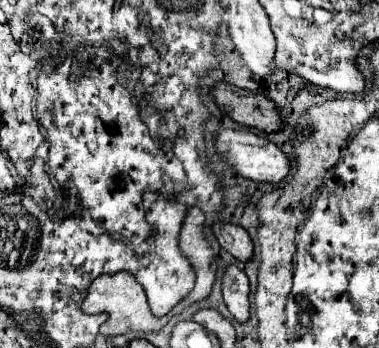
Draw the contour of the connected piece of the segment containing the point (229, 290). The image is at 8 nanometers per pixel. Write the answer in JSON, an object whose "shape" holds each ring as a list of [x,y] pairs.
{"shape":[[[229,265],[223,273],[223,297],[231,315],[239,323],[245,323],[249,319],[249,291],[251,287],[247,275],[235,265]]]}

